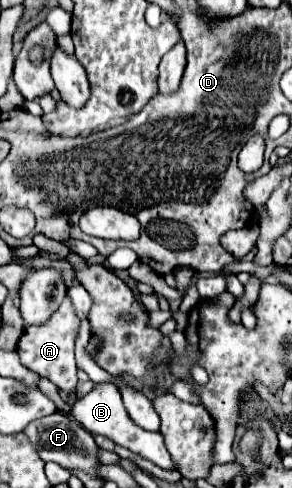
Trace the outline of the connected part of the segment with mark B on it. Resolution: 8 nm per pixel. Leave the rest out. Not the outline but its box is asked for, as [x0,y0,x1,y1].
[70,383,176,469]

